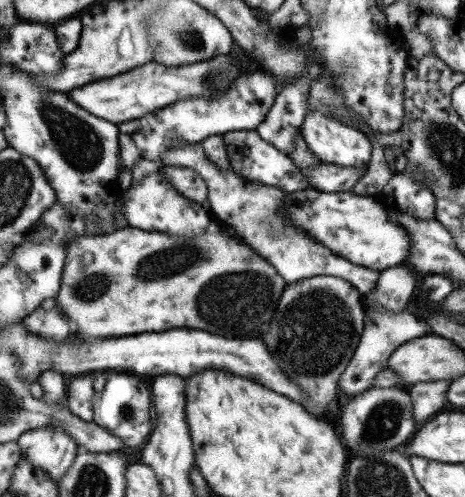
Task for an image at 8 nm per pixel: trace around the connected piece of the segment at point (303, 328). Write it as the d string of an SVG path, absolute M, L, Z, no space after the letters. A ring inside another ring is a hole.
M316 275L289 282L269 323L271 331L263 337L265 346L275 351L281 369L309 394L302 405L314 416L323 417L329 407L335 407L331 399L336 401L338 381L364 330L362 295L349 280L337 276Z

